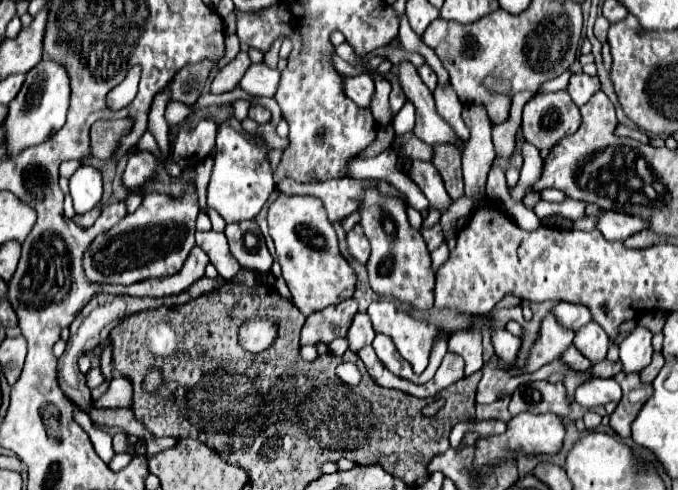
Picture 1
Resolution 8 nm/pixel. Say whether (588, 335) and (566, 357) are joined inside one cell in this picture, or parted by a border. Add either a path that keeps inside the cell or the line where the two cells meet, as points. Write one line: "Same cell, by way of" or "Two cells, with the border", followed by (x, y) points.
Two cells, with the border (573, 345), (588, 361), (590, 361), (590, 363), (593, 363), (594, 365)

